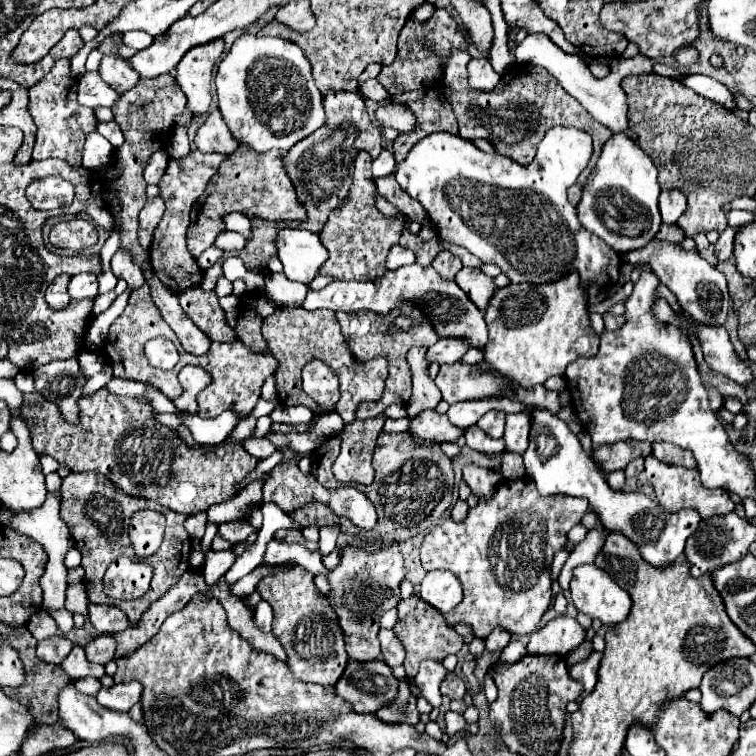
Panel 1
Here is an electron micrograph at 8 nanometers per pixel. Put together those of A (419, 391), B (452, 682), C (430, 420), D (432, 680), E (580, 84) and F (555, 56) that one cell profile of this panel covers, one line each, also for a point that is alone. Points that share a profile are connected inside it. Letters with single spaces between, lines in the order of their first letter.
A
B
C
D
E F

